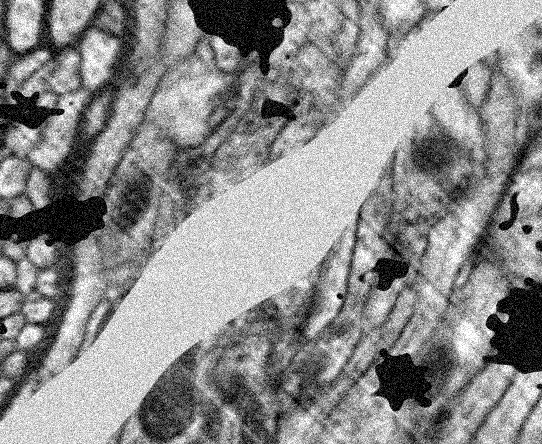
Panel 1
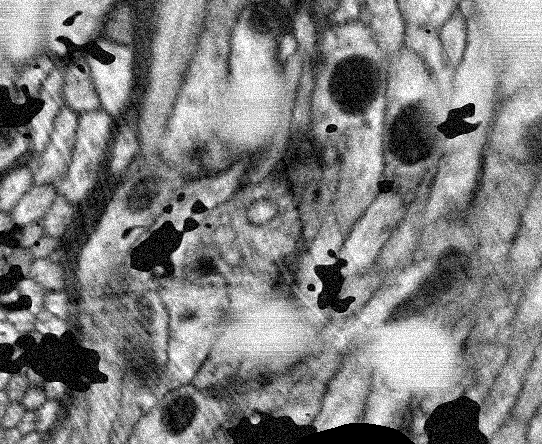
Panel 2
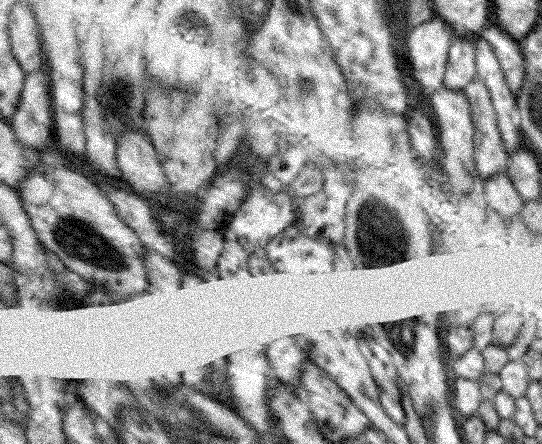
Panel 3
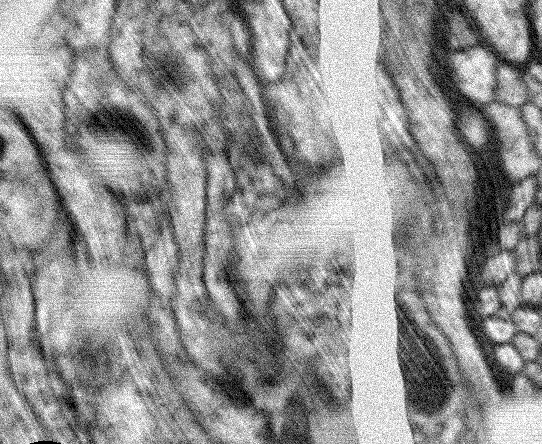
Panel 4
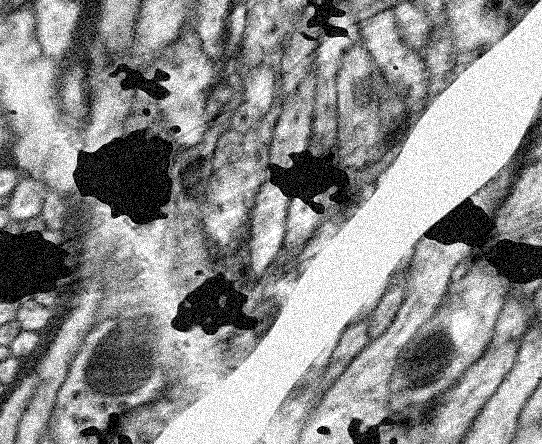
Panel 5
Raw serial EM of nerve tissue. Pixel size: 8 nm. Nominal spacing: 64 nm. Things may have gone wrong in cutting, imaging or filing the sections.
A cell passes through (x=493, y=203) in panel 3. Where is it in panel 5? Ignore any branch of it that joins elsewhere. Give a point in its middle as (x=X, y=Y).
(x=28, y=195)

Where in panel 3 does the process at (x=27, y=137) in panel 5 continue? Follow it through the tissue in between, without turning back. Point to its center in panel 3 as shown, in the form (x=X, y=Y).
(x=489, y=154)

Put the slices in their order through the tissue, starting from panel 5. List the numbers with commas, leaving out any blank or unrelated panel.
5, 1, 4, 2, 3

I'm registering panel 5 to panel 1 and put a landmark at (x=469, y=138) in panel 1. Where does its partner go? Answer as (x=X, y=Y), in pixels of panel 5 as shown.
(x=406, y=74)

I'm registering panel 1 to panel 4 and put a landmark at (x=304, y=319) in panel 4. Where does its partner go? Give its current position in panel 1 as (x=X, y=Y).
(x=248, y=345)

